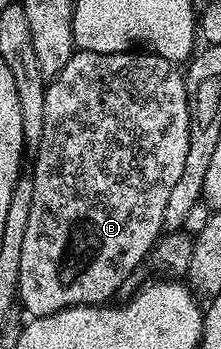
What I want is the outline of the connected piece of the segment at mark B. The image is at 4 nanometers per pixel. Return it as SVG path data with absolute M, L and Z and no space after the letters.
M76 50L65 62L65 70L50 77L45 94L45 130L41 134L33 169L33 206L29 206L29 222L25 226L25 238L21 245L21 278L18 303L28 312L28 317L52 316L62 308L103 306L112 295L118 293L121 282L137 270L137 266L151 252L155 241L164 231L165 206L181 169L185 167L185 154L189 154L189 126L191 115L187 105L187 82L182 71L174 63L146 50L129 52L85 52Z

